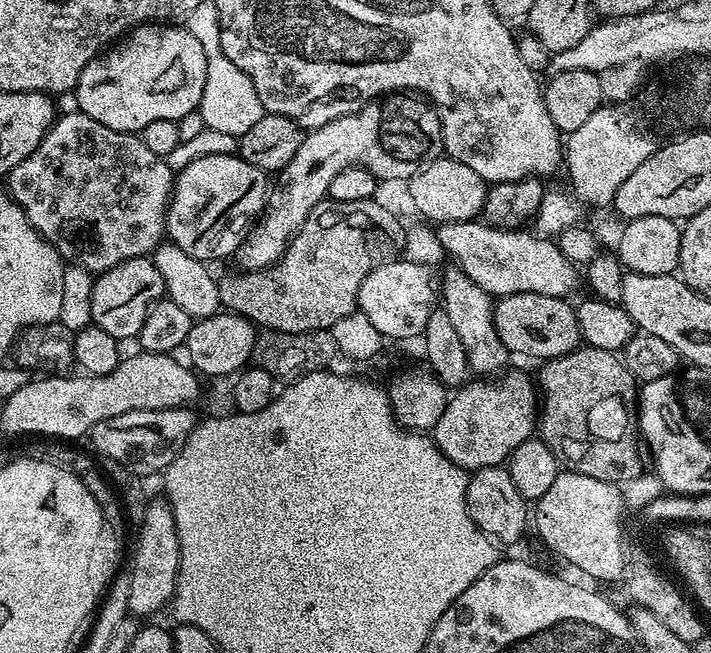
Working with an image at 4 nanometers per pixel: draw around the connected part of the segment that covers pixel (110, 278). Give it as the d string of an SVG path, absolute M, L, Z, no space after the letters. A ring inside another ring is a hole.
M139 256L128 260L124 264L114 266L112 271L97 275L91 281L92 293L89 294L89 310L91 312L91 323L106 331L119 342L125 342L131 338L139 337L142 324L146 322L146 316L157 300L165 295L164 283L158 274L156 265L148 256Z

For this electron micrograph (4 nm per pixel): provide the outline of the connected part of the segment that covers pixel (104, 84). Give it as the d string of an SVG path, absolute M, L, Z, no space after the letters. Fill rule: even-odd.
M149 22L140 25L139 28L132 29L119 42L113 43L111 47L95 56L86 66L86 70L82 70L82 74L78 78L74 89L74 97L76 96L75 107L79 111L85 112L90 118L94 118L94 122L102 122L102 126L110 126L110 130L118 130L119 132L135 132L137 134L142 130L142 126L146 126L146 122L154 122L158 118L166 118L167 120L179 121L186 114L197 111L200 106L200 99L203 94L203 87L206 85L207 58L203 50L203 46L194 38L193 34L187 31L184 26L177 26L172 22Z

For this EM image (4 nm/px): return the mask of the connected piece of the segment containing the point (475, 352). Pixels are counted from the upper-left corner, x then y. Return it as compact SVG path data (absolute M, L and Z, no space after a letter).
M448 266L445 270L444 282L442 286L439 285L438 290L442 295L444 312L449 315L454 331L459 335L462 347L466 349L469 369L480 378L492 378L503 373L509 367L510 354L506 346L502 346L502 338L498 338L492 295L482 290L478 282L472 282L461 268L455 266Z

